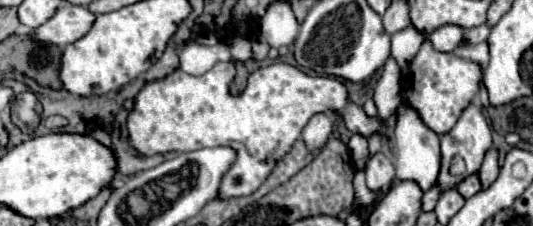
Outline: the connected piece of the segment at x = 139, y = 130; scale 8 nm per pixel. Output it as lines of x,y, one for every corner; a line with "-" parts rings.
218,62
212,70
208,70
204,76
190,76
182,70
174,70
162,80
148,82
136,96
134,110
128,114
128,132
130,132
130,144
144,156
164,154
164,152
192,152
206,146
230,146
236,150
238,158
228,170
228,174
222,178
220,184
220,198
232,198
232,196
248,196
256,192
262,182
268,178
270,170
274,168
274,162
286,156
292,148
292,144
300,138
302,128
308,124
308,120
314,114
320,112
334,112
340,116
350,132
356,134
372,134
380,132
386,134
386,126
380,124
376,118
368,118
361,106
348,98
346,86
338,78
330,76
308,76
300,72
296,66
274,62
270,66
258,68
248,76
248,84
240,96
232,96
228,87
233,81
235,70
230,62

